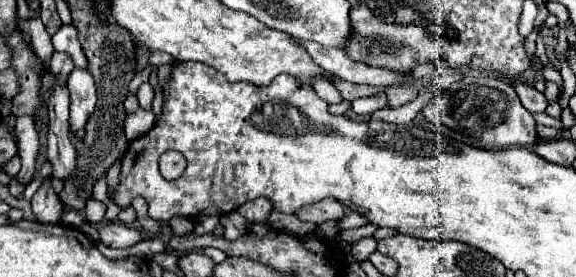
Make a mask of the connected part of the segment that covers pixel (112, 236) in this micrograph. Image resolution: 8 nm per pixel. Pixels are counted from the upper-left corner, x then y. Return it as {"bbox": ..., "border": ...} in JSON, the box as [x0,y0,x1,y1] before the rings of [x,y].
{"bbox":[99,222,141,248],"border":[[[107,222],[99,224],[101,242],[109,248],[129,248],[141,240],[139,232],[121,224],[121,222]]]}

